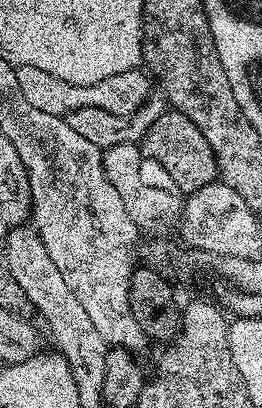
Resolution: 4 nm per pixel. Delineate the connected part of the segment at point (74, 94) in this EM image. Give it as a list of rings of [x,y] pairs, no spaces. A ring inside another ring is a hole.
[[[18,65],[16,71],[17,86],[19,91],[23,91],[23,99],[27,99],[31,107],[36,107],[39,111],[47,111],[47,115],[56,117],[64,118],[79,107],[103,107],[103,111],[111,115],[131,117],[135,111],[139,111],[139,107],[143,107],[151,92],[150,74],[140,68],[111,75],[111,79],[103,79],[94,85],[63,83],[63,79],[55,79],[55,75],[47,75],[47,71],[39,71],[39,67],[30,65]]]

